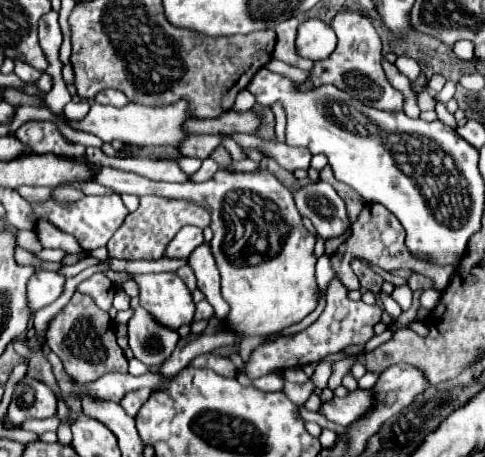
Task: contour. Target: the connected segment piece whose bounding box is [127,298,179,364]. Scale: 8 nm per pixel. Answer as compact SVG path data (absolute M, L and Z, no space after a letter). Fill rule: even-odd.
M139 298L131 300L133 318L129 320L129 348L133 350L135 358L143 364L159 364L165 362L179 342L179 334L157 324L151 314L147 314L139 306Z

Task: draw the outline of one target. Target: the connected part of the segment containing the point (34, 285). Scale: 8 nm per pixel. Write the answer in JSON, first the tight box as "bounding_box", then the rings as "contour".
{"bounding_box":[27,270,65,310],"contour":[[[39,270],[27,284],[27,296],[31,310],[39,310],[55,302],[65,288],[65,276],[61,272]]]}

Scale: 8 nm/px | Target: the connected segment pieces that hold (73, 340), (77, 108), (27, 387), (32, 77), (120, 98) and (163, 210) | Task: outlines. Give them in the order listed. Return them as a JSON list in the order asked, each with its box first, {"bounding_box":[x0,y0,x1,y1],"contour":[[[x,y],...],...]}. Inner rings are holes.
[{"bounding_box":[47,292,127,382],"contour":[[[75,292],[71,302],[51,320],[47,330],[49,348],[63,360],[65,372],[79,382],[95,382],[107,372],[127,372],[127,358],[115,340],[115,326],[109,314],[95,306],[93,298]]]},{"bounding_box":[63,100,87,120],"contour":[[[87,100],[69,102],[69,104],[65,106],[63,114],[65,114],[69,120],[81,120],[81,118],[85,118],[85,114],[87,114]]]},{"bounding_box":[7,378,57,424],"contour":[[[23,378],[13,392],[13,400],[7,410],[7,418],[21,424],[31,418],[51,418],[57,414],[57,398],[39,380]]]},{"bounding_box":[15,58,41,82],"contour":[[[19,58],[15,60],[15,74],[23,80],[23,82],[37,82],[37,78],[41,76],[41,72],[37,72],[33,66],[29,66],[27,62],[19,62]]]},{"bounding_box":[95,90,129,108],"contour":[[[103,90],[103,92],[99,92],[95,96],[95,100],[99,104],[111,104],[111,106],[117,106],[117,108],[129,104],[129,98],[123,92],[119,92],[119,90]]]},{"bounding_box":[107,196,171,260],"contour":[[[141,196],[139,208],[123,220],[123,226],[109,240],[107,250],[113,258],[127,260],[159,260],[163,256],[163,242],[167,242],[167,218],[171,218],[171,210],[167,210],[167,198],[159,196]]]}]

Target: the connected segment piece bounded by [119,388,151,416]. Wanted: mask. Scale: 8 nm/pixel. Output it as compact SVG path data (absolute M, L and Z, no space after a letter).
M147 388L135 390L135 392L127 392L119 404L123 406L123 410L125 410L129 416L135 416L137 410L141 408L141 404L149 398L149 394L151 394L151 390L147 390Z

